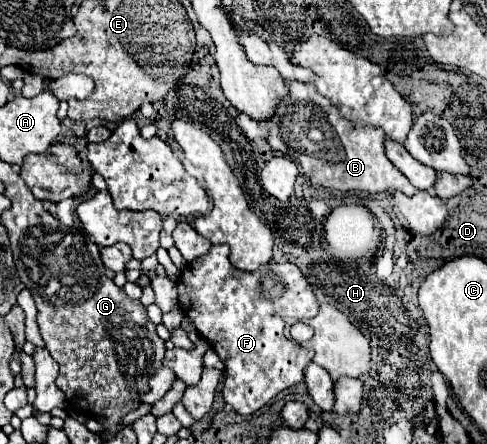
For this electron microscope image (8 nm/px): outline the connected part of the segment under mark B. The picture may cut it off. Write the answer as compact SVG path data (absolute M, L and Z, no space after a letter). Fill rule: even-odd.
M286 80L290 98L282 100L282 106L274 112L274 118L258 122L268 130L268 144L272 150L292 148L292 158L302 166L304 174L316 186L334 190L364 190L364 192L394 192L400 190L412 196L418 190L432 190L436 172L430 166L422 166L412 158L400 142L386 138L382 130L374 126L362 126L346 118L346 112L328 102L312 84ZM386 146L386 154L384 154ZM410 180L410 182L408 182Z

